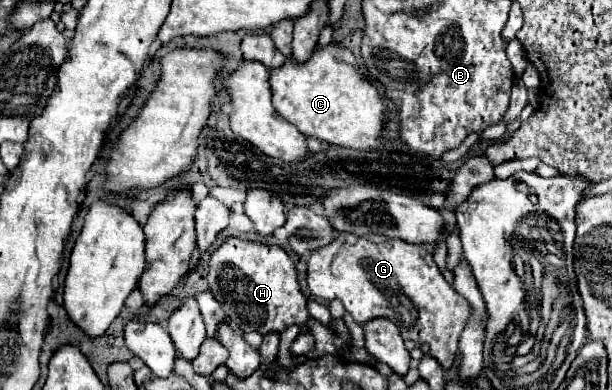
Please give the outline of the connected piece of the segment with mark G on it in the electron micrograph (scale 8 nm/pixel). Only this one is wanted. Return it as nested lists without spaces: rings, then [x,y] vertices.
[[[340,232],[334,242],[330,242],[328,246],[322,246],[322,248],[318,248],[316,252],[310,254],[310,258],[308,258],[308,286],[310,286],[312,294],[316,294],[318,298],[324,298],[324,300],[342,300],[346,312],[350,312],[352,318],[354,318],[358,324],[366,324],[366,322],[372,320],[372,318],[388,318],[388,320],[392,320],[392,322],[398,326],[398,330],[400,330],[400,334],[402,334],[404,340],[412,340],[412,342],[416,342],[416,344],[428,344],[428,346],[430,346],[428,354],[430,354],[432,358],[436,358],[438,364],[444,366],[444,370],[452,368],[454,358],[456,358],[456,352],[458,352],[460,332],[462,332],[462,328],[464,328],[464,324],[466,324],[466,320],[468,320],[468,316],[470,316],[470,304],[466,302],[466,298],[462,298],[462,296],[444,280],[444,276],[440,274],[436,262],[432,260],[432,252],[430,252],[428,248],[418,246],[418,244],[412,246],[412,244],[408,244],[408,242],[402,242],[402,240],[386,240],[386,242],[382,242],[382,244],[374,244],[374,242],[370,242],[370,240],[362,238],[362,236],[348,234],[348,232]]]

